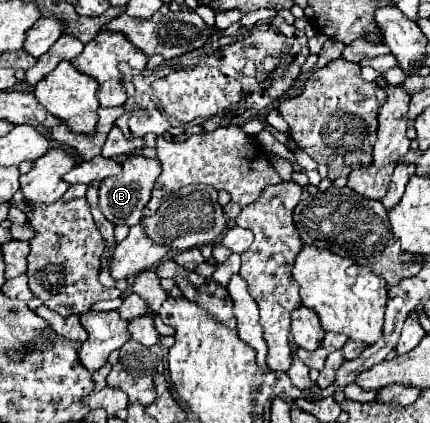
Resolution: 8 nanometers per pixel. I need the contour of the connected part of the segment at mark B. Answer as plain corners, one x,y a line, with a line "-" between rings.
129,156
123,162
123,170
117,176
109,176
99,184
99,210
103,212
103,216
117,224
125,224
125,226
135,226
141,220
141,210
143,206
149,202
153,184
159,176
161,168
157,160
145,158
145,156

